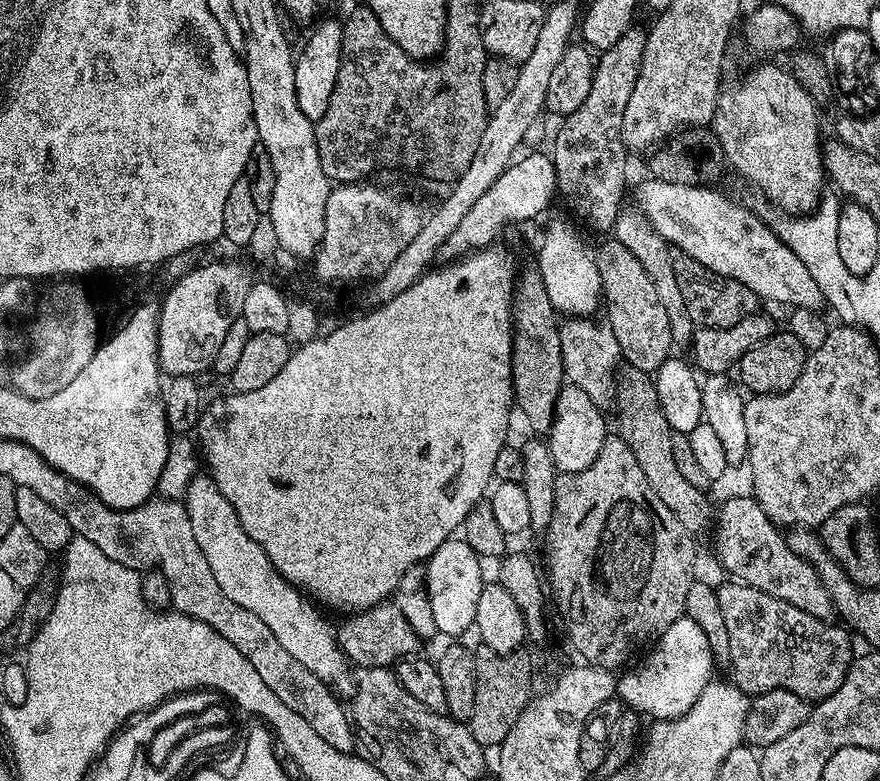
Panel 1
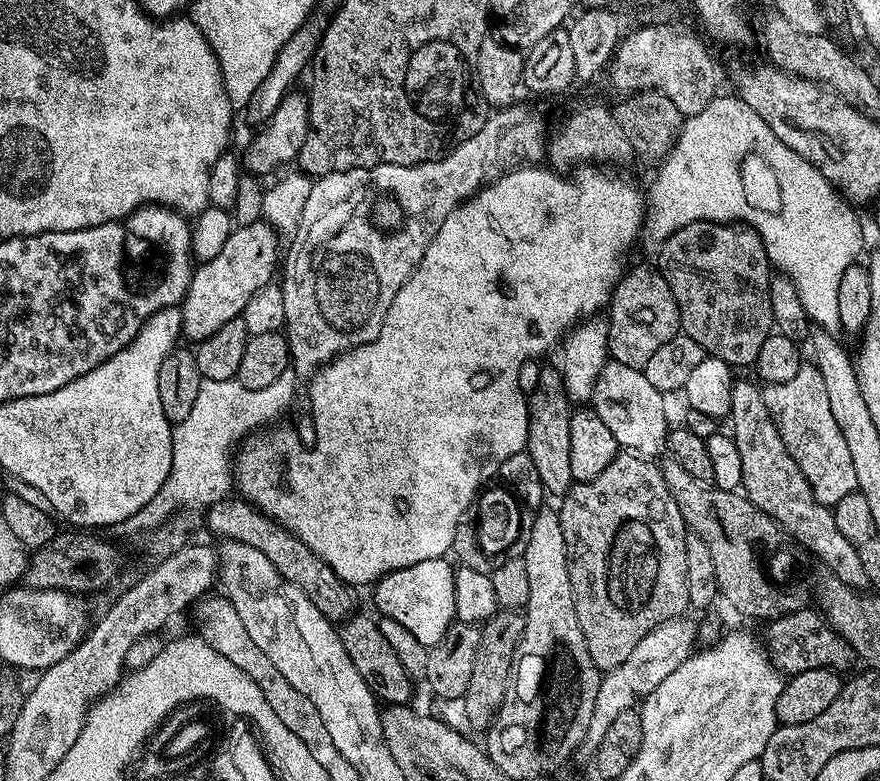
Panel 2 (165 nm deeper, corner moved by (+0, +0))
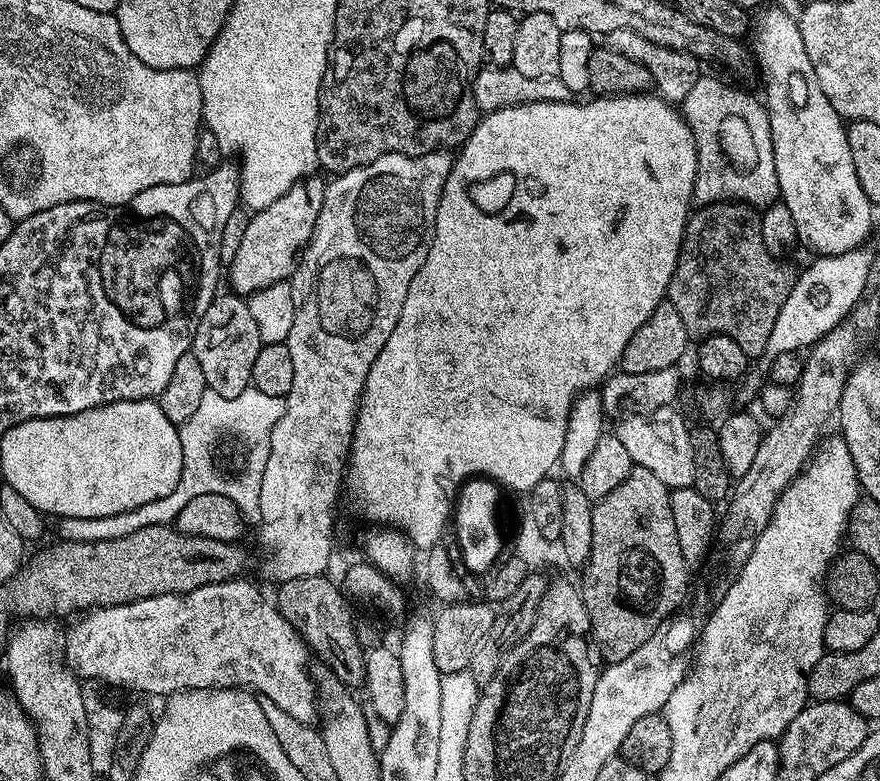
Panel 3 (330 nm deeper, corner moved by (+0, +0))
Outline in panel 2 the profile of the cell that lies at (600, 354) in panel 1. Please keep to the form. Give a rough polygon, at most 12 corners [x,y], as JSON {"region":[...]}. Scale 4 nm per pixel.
{"region":[[609,359],[590,408],[621,449],[656,458],[670,431],[643,370]]}

